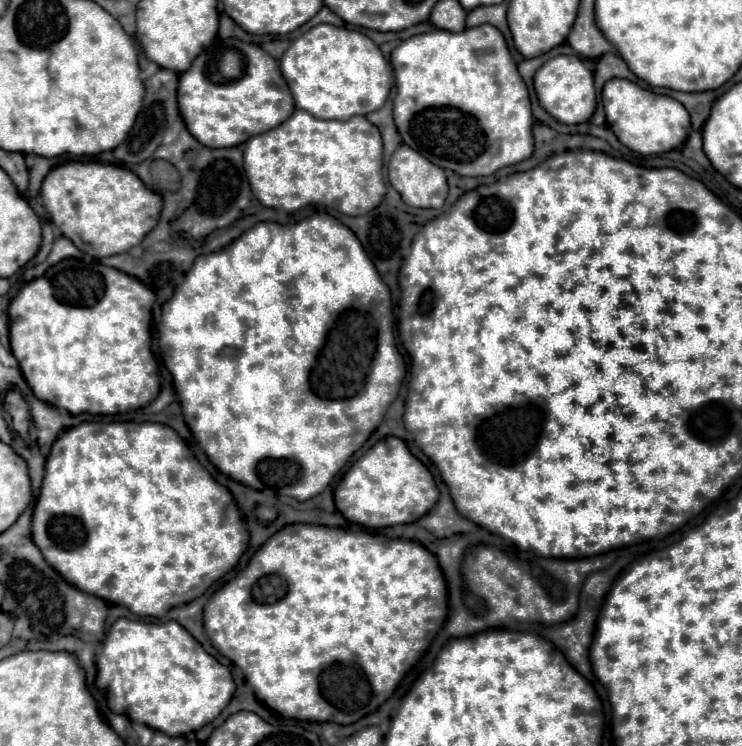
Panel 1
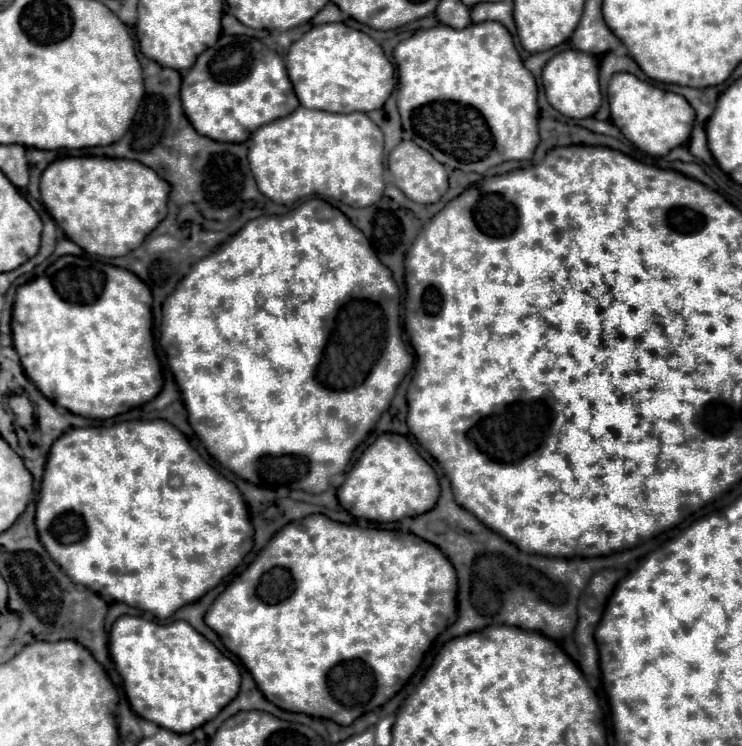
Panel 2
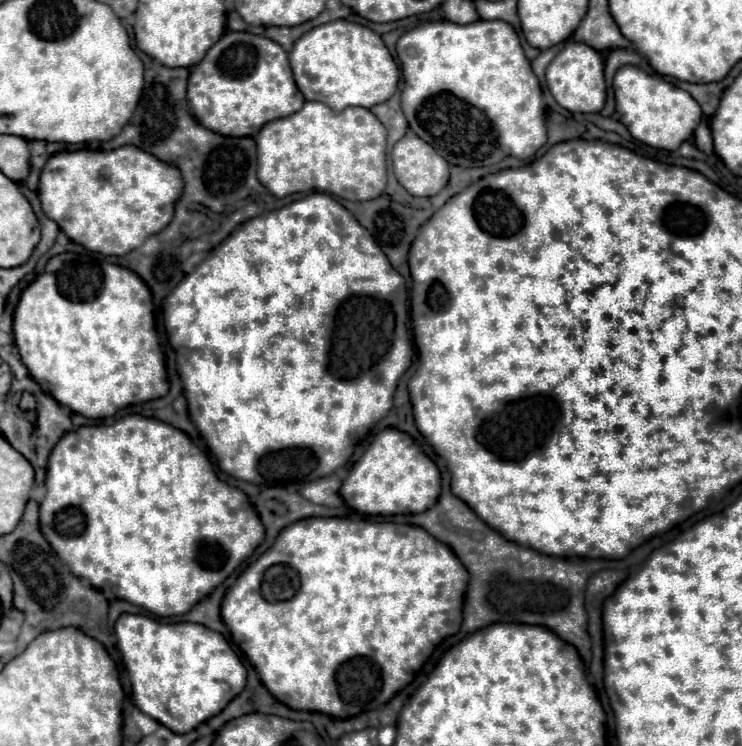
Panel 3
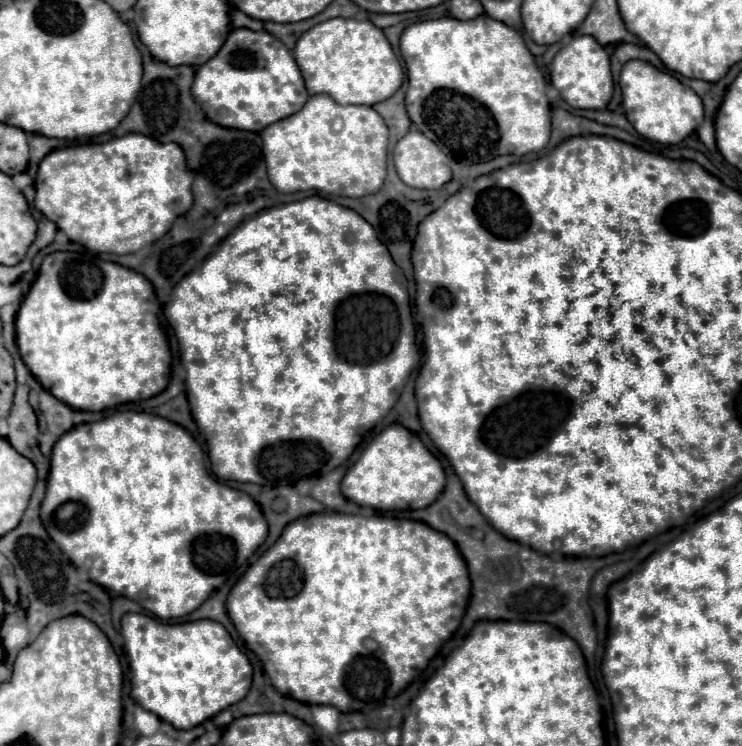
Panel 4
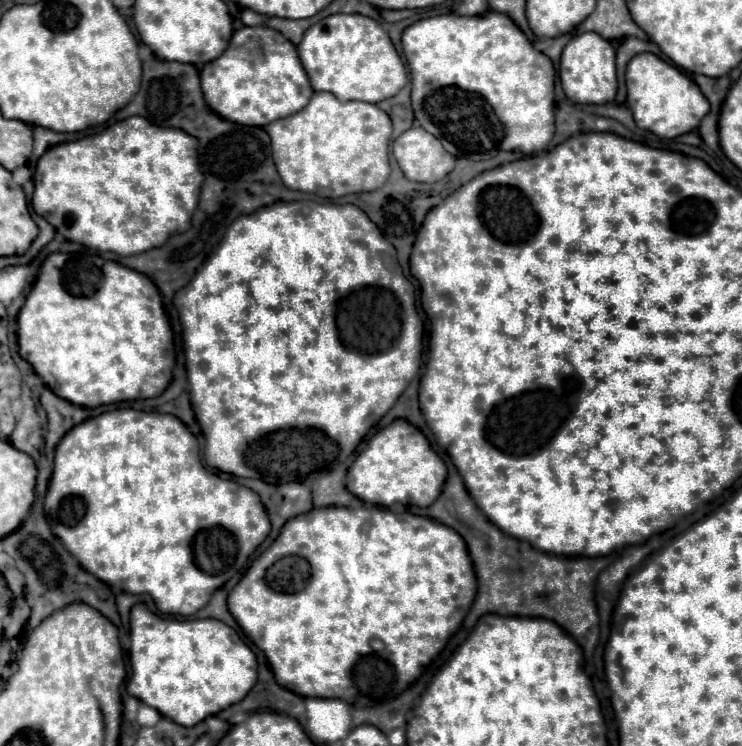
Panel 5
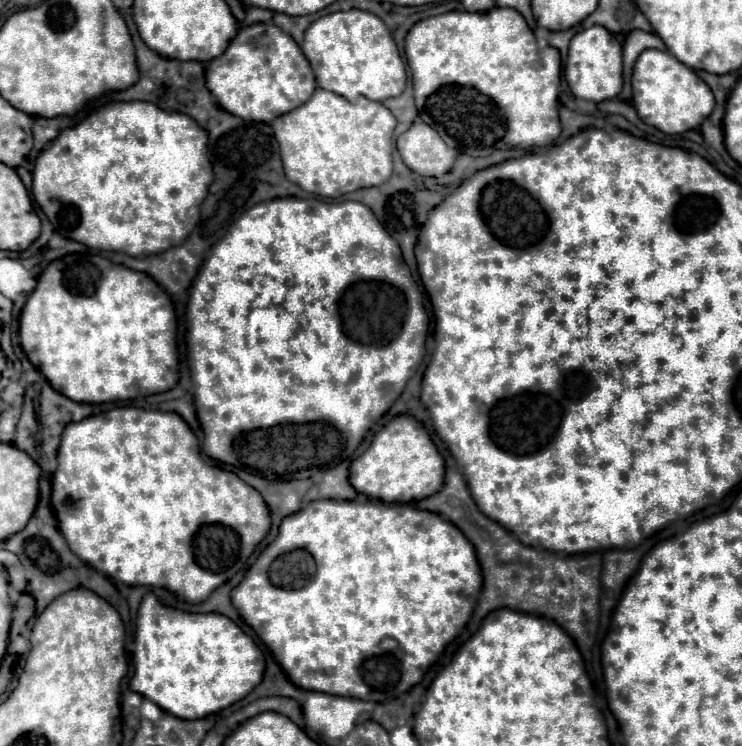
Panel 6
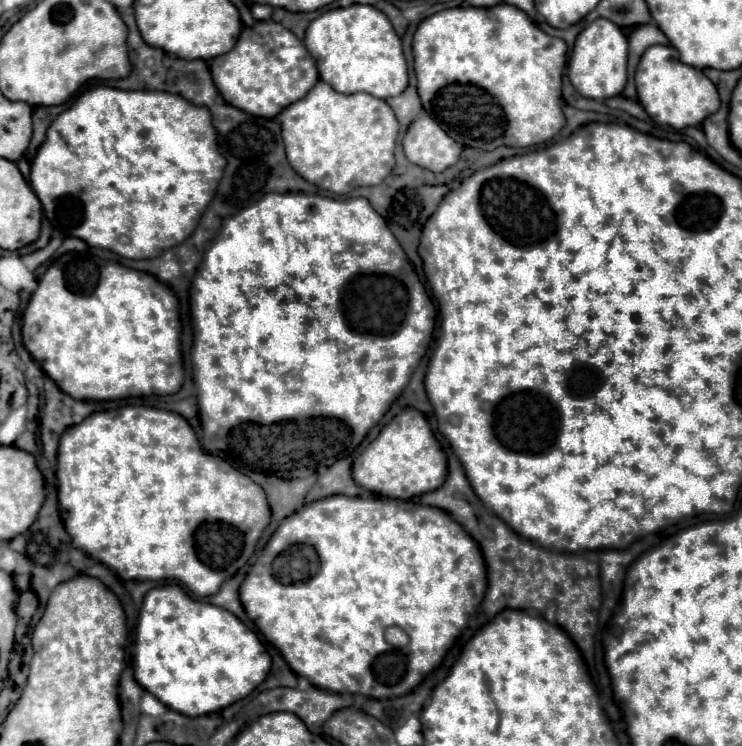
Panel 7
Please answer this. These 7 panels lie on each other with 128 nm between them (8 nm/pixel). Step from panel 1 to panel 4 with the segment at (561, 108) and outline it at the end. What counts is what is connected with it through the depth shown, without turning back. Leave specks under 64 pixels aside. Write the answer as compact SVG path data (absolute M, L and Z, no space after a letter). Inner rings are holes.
M576 36L554 56L550 64L550 80L552 86L562 92L564 100L572 108L582 108L582 110L604 110L614 92L610 56L606 48L600 46L592 36Z

